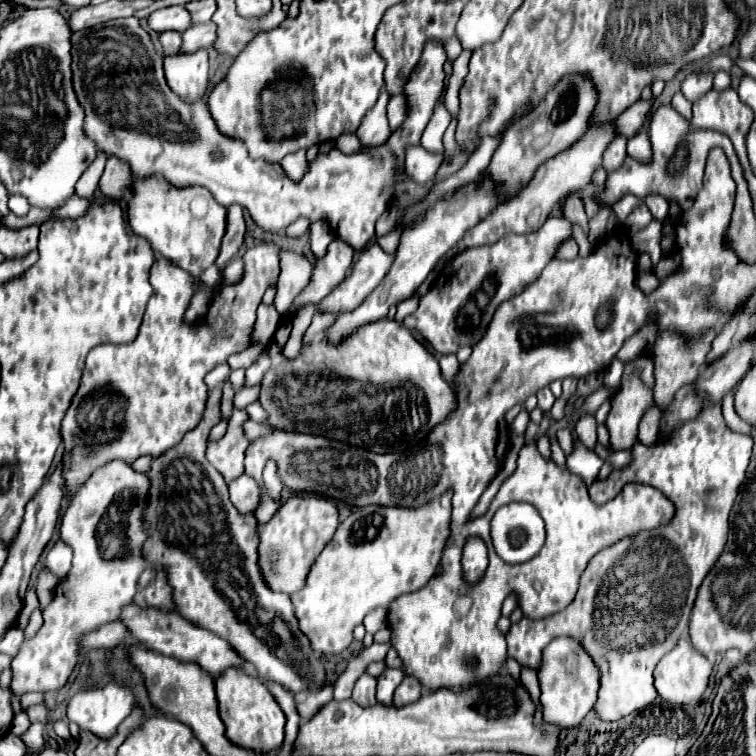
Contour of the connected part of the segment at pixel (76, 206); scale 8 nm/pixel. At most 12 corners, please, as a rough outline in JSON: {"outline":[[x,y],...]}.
{"outline":[[77,194],[63,208],[53,210],[53,218],[81,216],[93,200]]}

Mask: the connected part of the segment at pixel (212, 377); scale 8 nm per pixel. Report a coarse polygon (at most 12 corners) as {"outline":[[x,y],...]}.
{"outline":[[223,362],[215,366],[207,376],[205,384],[209,390],[223,384],[229,376],[229,366]]}

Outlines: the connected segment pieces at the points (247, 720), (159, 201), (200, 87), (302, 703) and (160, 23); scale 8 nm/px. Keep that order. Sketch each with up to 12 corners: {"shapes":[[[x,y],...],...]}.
{"shapes":[[[257,676],[215,678],[233,744],[281,748],[285,714]],[[135,178],[129,226],[195,278],[215,264],[227,210],[203,188]],[[207,50],[165,56],[167,84],[185,102],[205,96]],[[331,682],[295,696],[301,722],[333,698]],[[183,6],[151,12],[147,24],[155,32],[185,32],[191,16]]]}

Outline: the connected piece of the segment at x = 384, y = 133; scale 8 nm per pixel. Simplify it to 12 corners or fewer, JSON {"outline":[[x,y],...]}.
{"outline":[[385,88],[357,128],[363,146],[385,144],[392,132]]}

